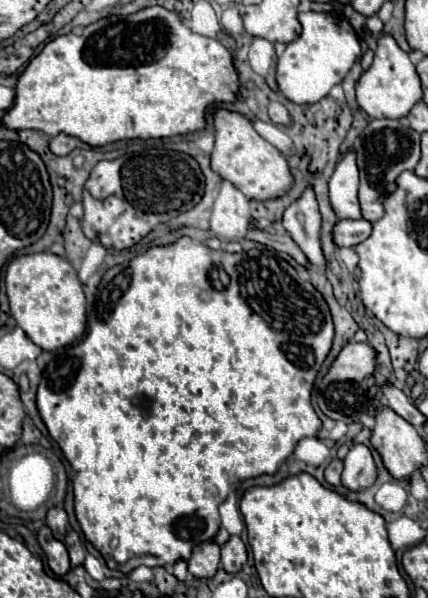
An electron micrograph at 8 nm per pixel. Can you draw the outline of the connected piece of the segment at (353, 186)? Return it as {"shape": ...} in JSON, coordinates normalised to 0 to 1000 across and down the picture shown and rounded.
{"shape":[[[811,254],[797,271],[787,271],[783,288],[769,301],[769,334],[787,365],[843,365],[834,311],[839,284],[829,271],[829,254]]]}

